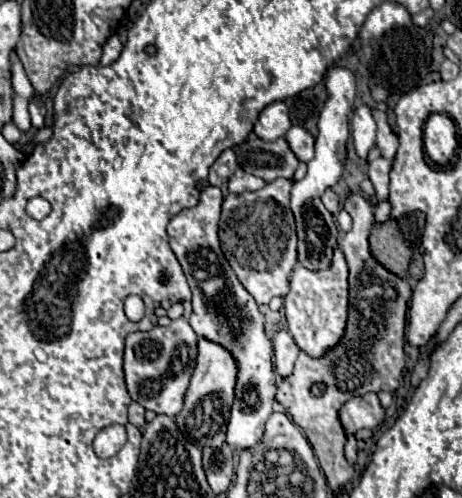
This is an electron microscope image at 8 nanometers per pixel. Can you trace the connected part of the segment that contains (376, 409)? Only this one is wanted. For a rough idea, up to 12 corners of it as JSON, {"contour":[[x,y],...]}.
{"contour":[[377,393],[353,397],[339,411],[345,433],[385,419]]}

